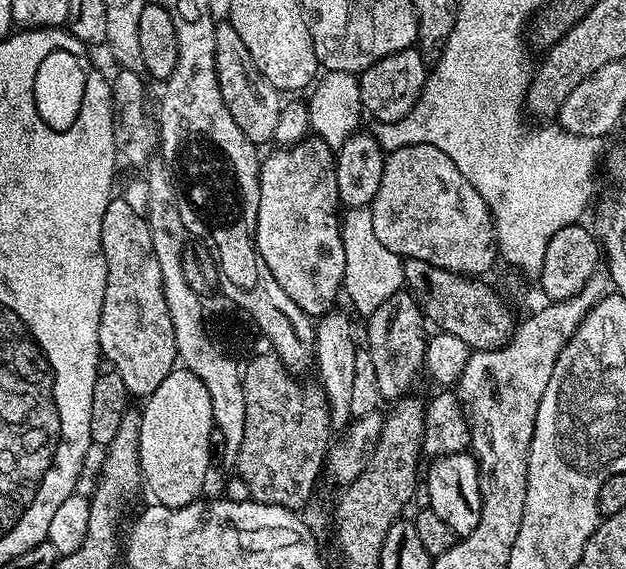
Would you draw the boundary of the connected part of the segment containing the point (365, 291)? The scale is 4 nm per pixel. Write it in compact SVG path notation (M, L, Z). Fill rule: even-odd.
M371 207L348 208L340 221L342 246L346 250L346 270L342 285L343 295L361 312L364 318L372 315L390 294L404 288L404 260L396 256L374 234L374 218Z

